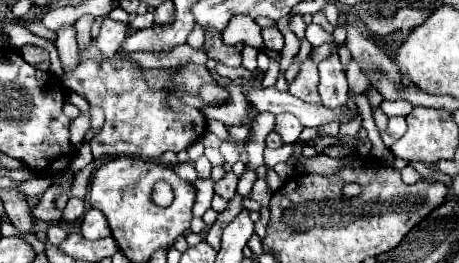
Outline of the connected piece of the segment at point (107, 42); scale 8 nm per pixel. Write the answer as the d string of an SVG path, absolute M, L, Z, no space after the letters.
M106 18L106 20L102 22L100 34L98 34L98 38L96 38L98 50L100 50L104 56L112 58L112 56L116 54L116 50L120 48L120 44L126 40L126 30L128 30L126 24L116 22L116 20L112 20L112 18Z

